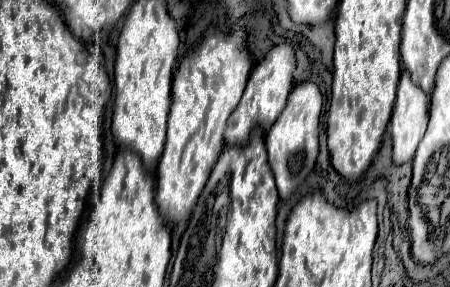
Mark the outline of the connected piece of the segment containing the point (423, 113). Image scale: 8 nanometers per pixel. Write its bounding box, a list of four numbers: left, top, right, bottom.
[390,72,428,164]

